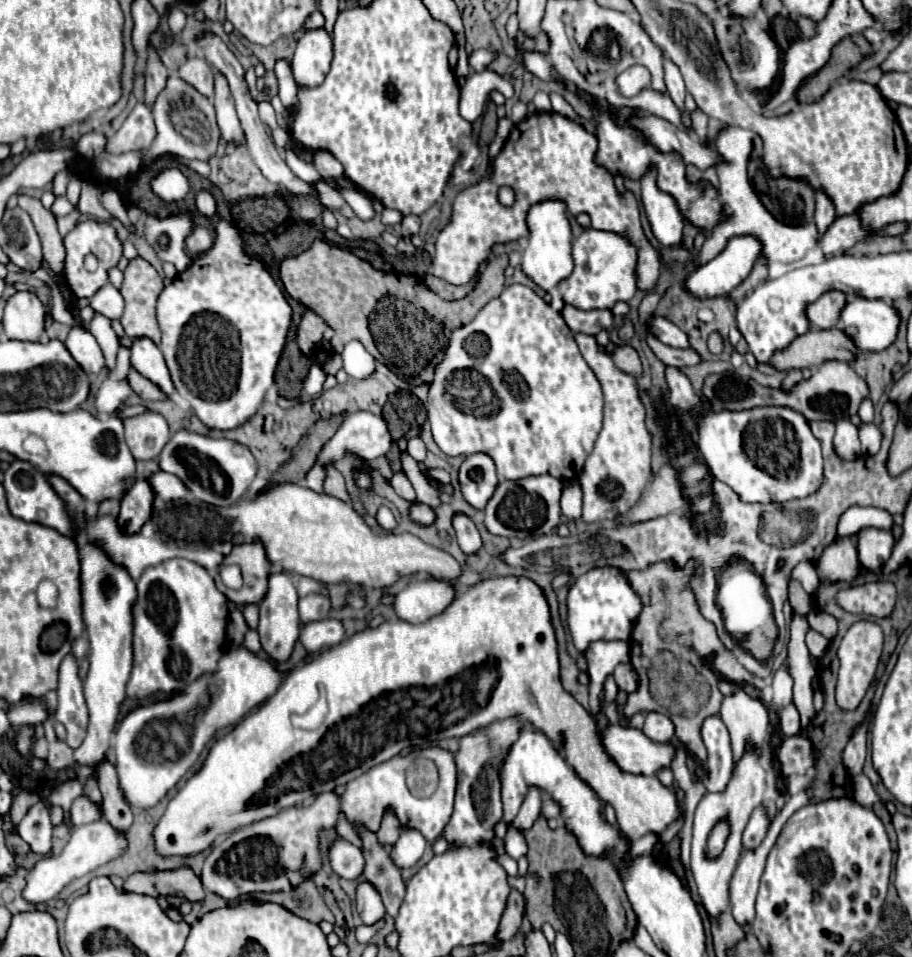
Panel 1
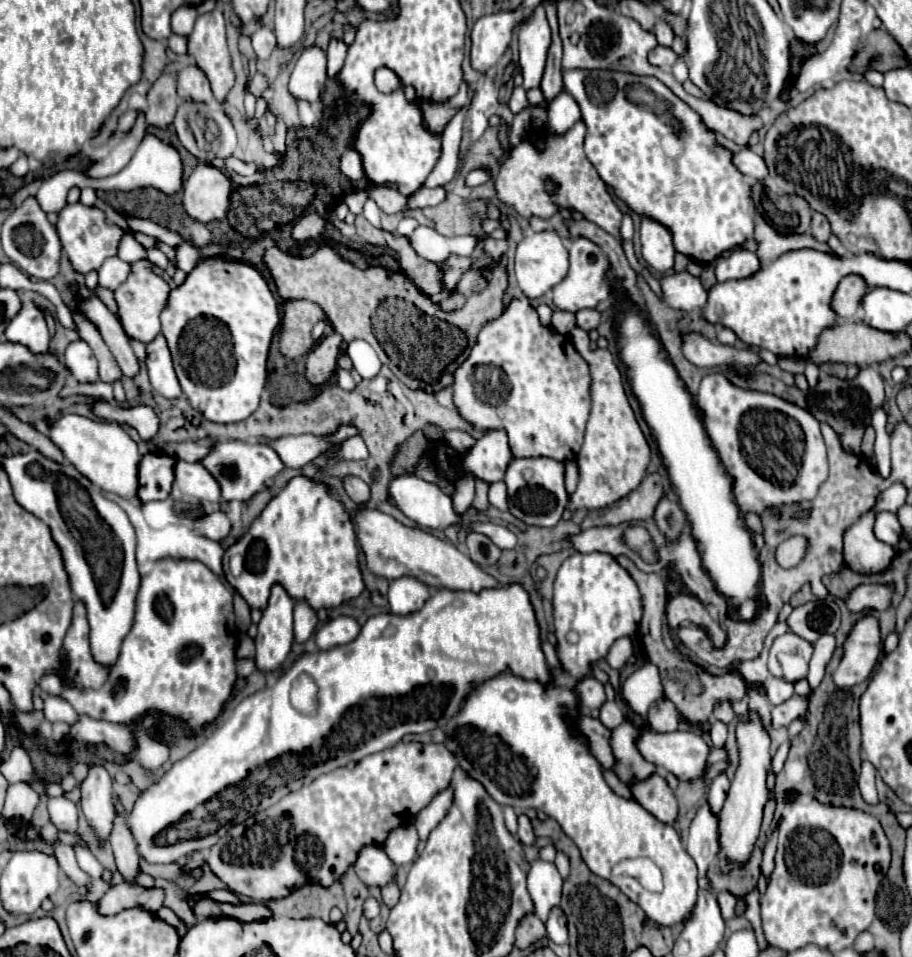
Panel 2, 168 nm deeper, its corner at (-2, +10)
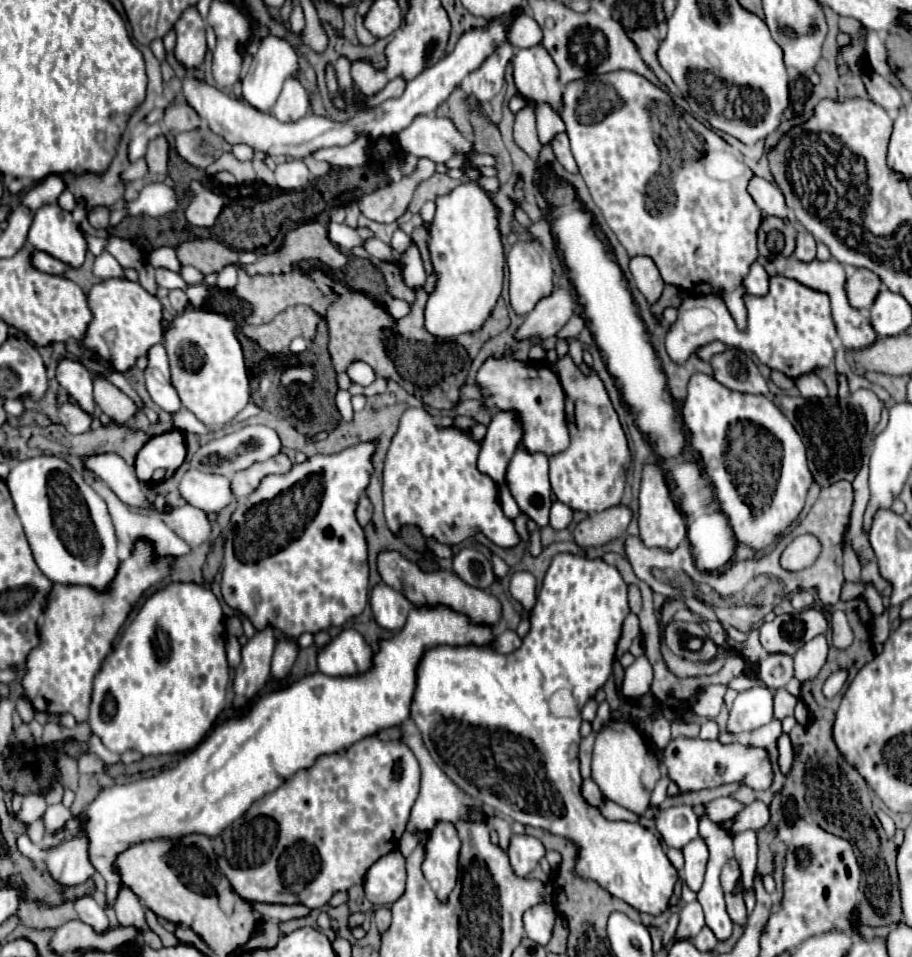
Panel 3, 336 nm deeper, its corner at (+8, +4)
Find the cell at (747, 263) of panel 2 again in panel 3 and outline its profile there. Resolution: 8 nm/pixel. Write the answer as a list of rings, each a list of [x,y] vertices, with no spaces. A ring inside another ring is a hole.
[[[754,262],[750,266],[748,274],[742,278],[742,286],[748,294],[754,294],[754,296],[764,296],[768,292],[768,274],[760,262]]]

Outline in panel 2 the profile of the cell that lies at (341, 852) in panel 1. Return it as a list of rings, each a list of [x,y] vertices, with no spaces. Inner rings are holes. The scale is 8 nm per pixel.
[[[364,846],[354,870],[364,884],[378,888],[384,888],[398,878],[398,866],[386,856],[380,846]]]

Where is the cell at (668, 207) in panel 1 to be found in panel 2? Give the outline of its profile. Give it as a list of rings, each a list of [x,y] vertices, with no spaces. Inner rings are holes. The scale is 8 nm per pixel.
[[[642,222],[640,228],[640,242],[642,242],[642,258],[646,264],[666,274],[674,264],[674,250],[672,250],[672,234],[664,230],[658,222]]]

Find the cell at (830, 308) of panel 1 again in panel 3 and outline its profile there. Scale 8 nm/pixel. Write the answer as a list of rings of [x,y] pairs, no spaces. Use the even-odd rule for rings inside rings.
[[[856,270],[846,278],[846,296],[852,308],[870,308],[880,290],[880,278],[870,270]]]

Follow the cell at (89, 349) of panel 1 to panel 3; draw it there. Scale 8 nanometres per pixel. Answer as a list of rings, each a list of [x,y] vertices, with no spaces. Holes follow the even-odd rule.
[[[60,358],[56,366],[56,380],[58,384],[76,400],[80,408],[86,412],[94,412],[94,398],[92,398],[92,376],[80,360]]]

